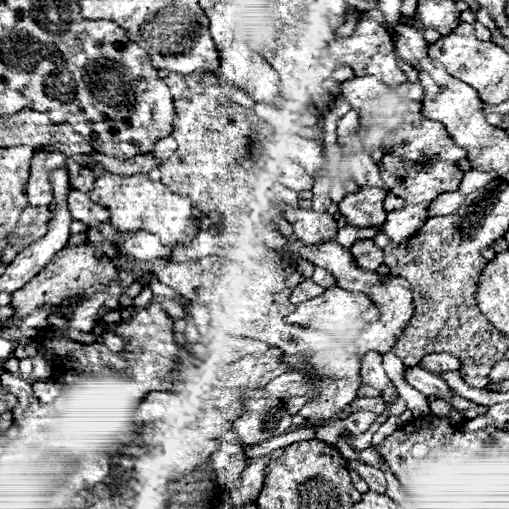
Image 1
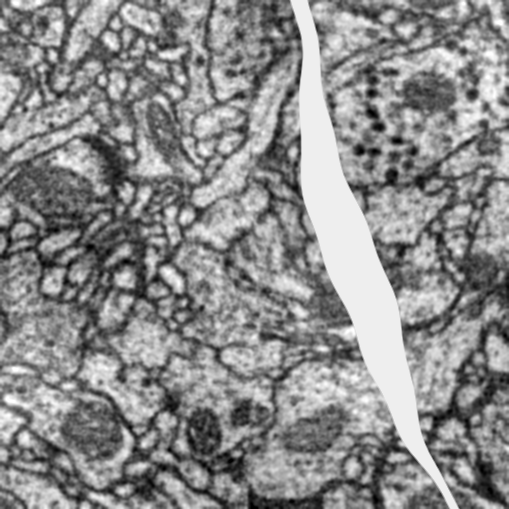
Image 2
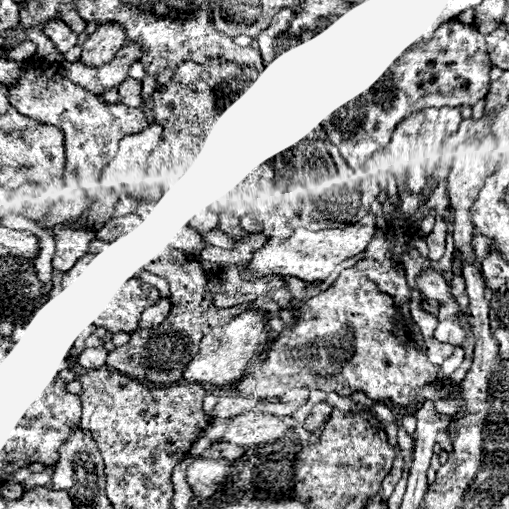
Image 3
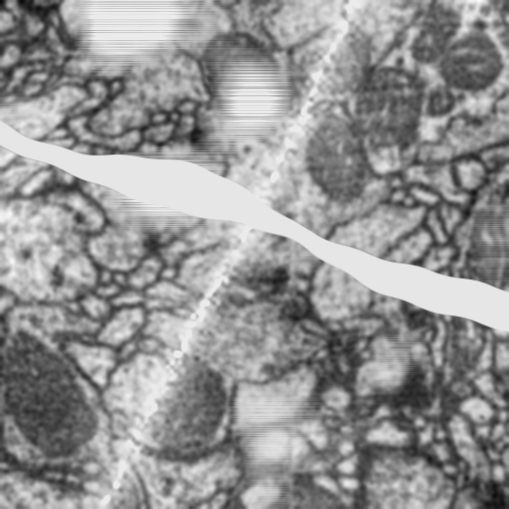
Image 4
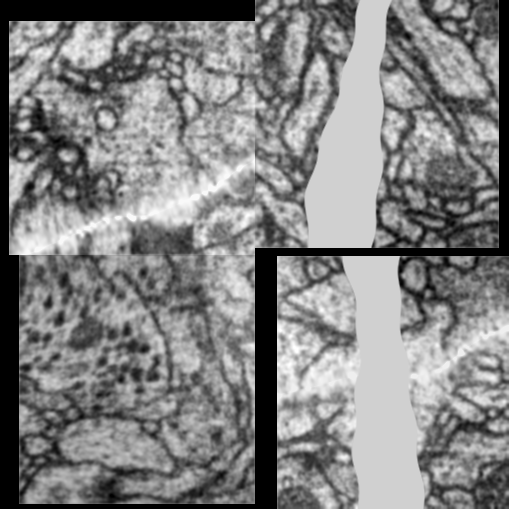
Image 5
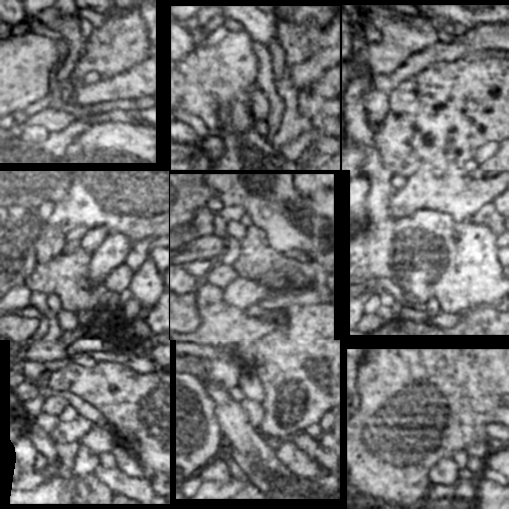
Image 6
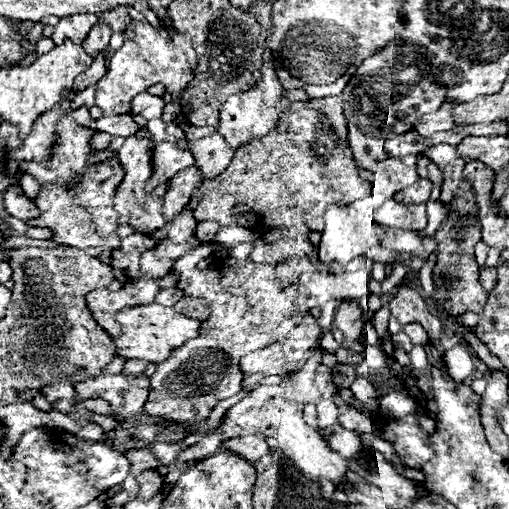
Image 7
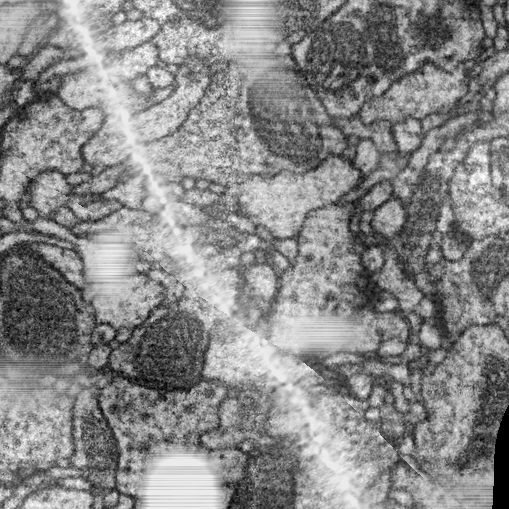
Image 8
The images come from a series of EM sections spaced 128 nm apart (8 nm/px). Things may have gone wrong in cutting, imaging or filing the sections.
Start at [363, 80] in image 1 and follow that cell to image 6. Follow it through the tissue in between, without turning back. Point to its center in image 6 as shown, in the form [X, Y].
[22, 176]

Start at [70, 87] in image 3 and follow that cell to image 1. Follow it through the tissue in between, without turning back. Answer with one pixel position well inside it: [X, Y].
[364, 207]

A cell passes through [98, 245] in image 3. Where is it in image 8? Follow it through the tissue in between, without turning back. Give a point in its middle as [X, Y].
[134, 266]

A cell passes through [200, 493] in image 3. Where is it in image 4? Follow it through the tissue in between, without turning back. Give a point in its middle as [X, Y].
[261, 496]

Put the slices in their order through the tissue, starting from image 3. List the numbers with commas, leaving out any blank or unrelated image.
3, 8, 4, 7, 1, 5, 2, 6

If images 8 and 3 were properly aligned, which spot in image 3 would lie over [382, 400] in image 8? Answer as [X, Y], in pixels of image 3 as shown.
[407, 437]

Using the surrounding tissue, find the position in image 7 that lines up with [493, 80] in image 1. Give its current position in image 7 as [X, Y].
[27, 96]

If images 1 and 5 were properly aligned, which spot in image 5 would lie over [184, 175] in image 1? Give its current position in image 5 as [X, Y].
[181, 427]

